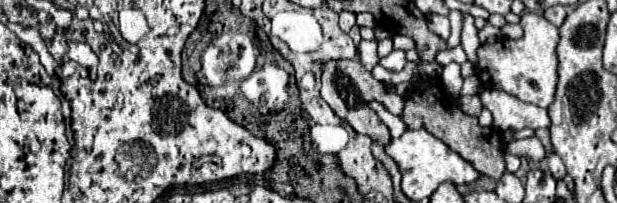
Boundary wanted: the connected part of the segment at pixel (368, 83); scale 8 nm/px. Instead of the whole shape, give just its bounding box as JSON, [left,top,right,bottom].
[321,61,405,145]

